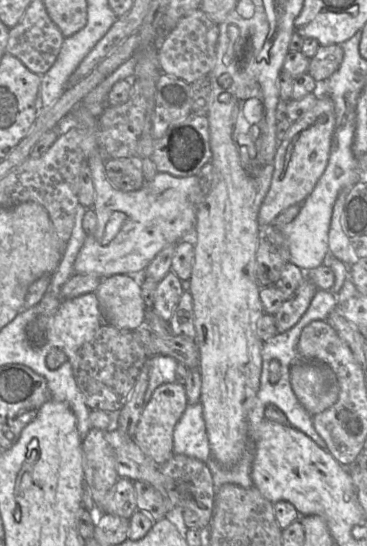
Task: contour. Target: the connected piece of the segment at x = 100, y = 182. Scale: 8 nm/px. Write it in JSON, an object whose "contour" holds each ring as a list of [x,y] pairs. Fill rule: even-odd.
{"contour":[[[82,103],[71,114],[75,118],[75,127],[72,128],[79,130],[81,144],[88,159],[95,188],[92,209],[97,215],[97,228],[94,233],[88,234],[74,261],[74,274],[94,274],[99,277],[115,274],[142,276],[149,263],[165,247],[194,240],[198,207],[189,201],[189,195],[199,188],[199,178],[158,173],[140,190],[123,192],[114,187],[107,177],[105,160],[97,142],[98,117]]]}

